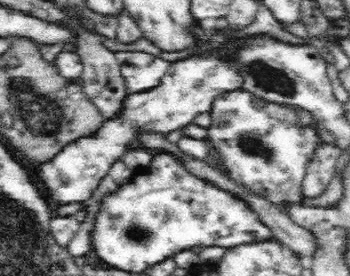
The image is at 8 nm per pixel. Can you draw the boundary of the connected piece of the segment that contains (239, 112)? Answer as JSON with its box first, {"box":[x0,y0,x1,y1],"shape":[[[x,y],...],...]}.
{"box":[177,89,320,209],"shape":[[[244,89],[222,93],[209,114],[211,124],[208,130],[207,139],[194,139],[194,137],[182,137],[177,142],[178,147],[184,153],[188,153],[195,158],[209,161],[210,149],[214,147],[224,158],[224,165],[216,165],[218,168],[228,172],[234,180],[242,182],[252,190],[264,194],[268,200],[276,202],[283,209],[283,203],[299,203],[303,197],[302,180],[306,177],[307,163],[314,157],[314,151],[320,143],[320,138],[314,128],[316,121],[304,109],[290,108],[284,104],[275,104],[261,97],[258,97]]]}

